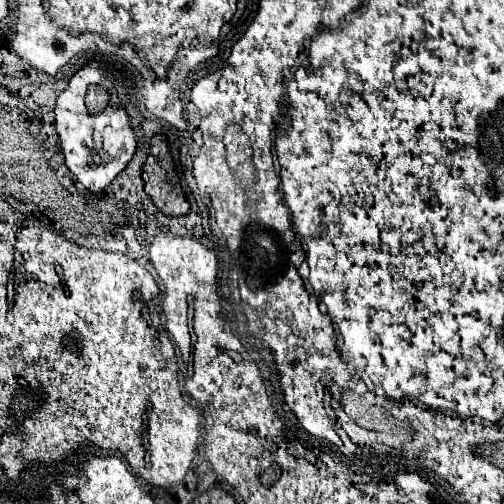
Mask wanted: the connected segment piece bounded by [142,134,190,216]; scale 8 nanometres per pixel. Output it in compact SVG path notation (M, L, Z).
M154 136L150 142L148 158L142 166L144 190L162 214L182 216L190 210L190 204L180 184L180 174L176 166L172 168L170 156L172 154L166 136Z

